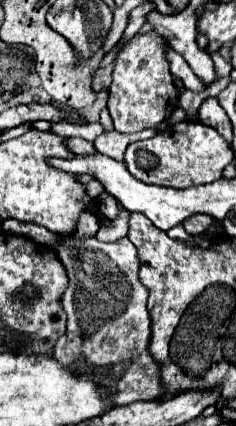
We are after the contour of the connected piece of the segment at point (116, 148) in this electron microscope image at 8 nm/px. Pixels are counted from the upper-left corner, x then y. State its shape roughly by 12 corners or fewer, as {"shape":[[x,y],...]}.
{"shape":[[148,129],[136,135],[104,131],[94,139],[94,149],[122,161],[132,141],[154,137]]}

